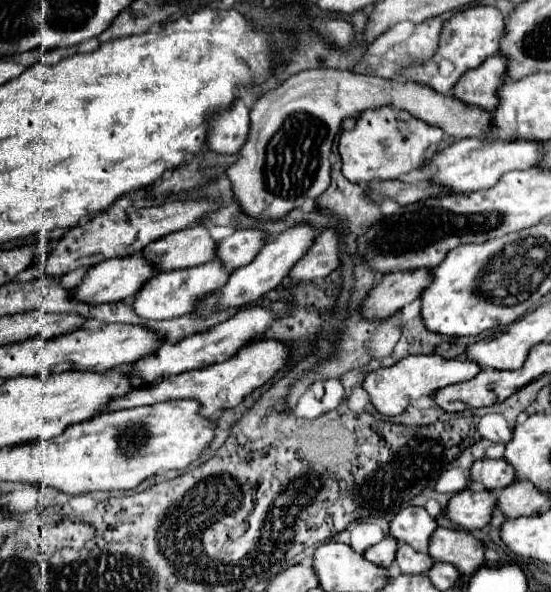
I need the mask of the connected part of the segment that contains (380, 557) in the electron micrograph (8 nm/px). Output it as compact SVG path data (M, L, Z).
M385 536L379 544L371 546L369 550L365 550L365 558L387 568L387 566L391 566L395 562L397 546L399 546L399 542L393 540L393 536Z

